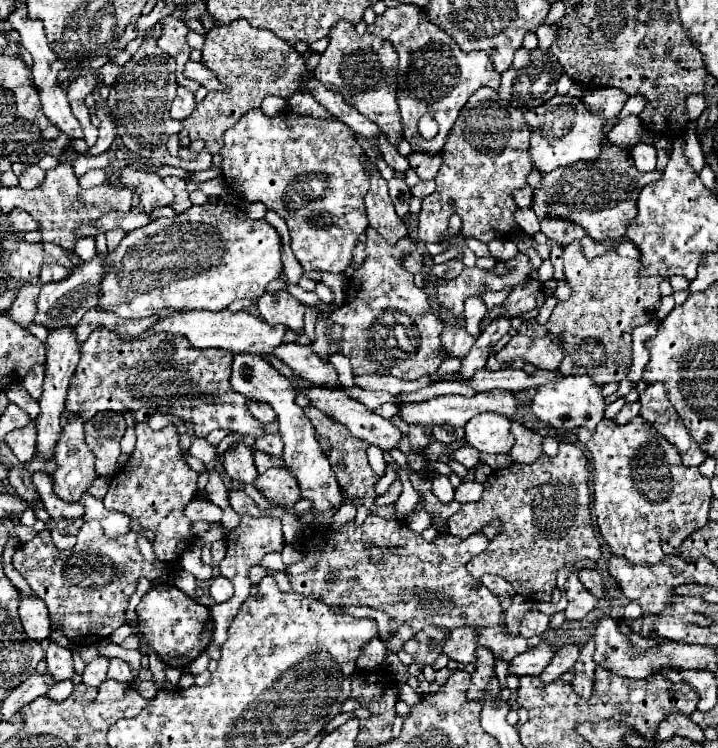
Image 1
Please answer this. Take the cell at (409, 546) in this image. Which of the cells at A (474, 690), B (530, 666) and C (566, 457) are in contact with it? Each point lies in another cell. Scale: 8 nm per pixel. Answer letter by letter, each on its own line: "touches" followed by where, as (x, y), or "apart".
A: touches (489, 650)
B: touches (518, 654)
C: touches (471, 558)

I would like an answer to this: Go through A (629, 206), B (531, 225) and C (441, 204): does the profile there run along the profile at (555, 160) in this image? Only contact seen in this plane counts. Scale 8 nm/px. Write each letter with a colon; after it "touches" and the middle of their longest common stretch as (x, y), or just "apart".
A: touches (578, 161)
B: apart
C: touches (529, 140)

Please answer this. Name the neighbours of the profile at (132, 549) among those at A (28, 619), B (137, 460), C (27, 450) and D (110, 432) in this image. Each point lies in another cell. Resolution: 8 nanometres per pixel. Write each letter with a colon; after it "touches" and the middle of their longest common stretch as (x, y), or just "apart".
A: touches (47, 608)
B: touches (156, 556)
C: apart
D: apart

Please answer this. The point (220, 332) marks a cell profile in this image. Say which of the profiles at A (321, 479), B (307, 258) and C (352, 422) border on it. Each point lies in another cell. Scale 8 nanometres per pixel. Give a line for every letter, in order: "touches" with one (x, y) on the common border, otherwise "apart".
A: touches (247, 352)
B: apart
C: apart

